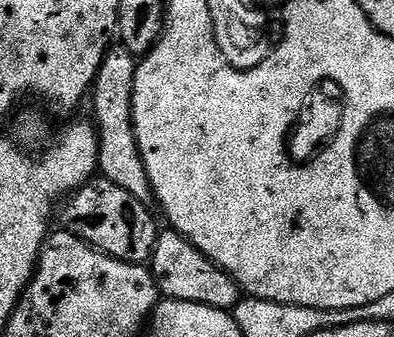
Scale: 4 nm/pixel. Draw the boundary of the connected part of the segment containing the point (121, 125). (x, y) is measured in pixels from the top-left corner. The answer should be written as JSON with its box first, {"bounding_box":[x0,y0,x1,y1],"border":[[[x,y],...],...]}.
{"bounding_box":[92,47,155,206],"border":[[[111,47],[92,85],[94,117],[92,123],[98,134],[98,172],[101,179],[128,190],[132,198],[147,206],[155,203],[154,191],[148,182],[148,170],[144,170],[142,155],[134,133],[134,83],[139,61],[127,48]]]}

